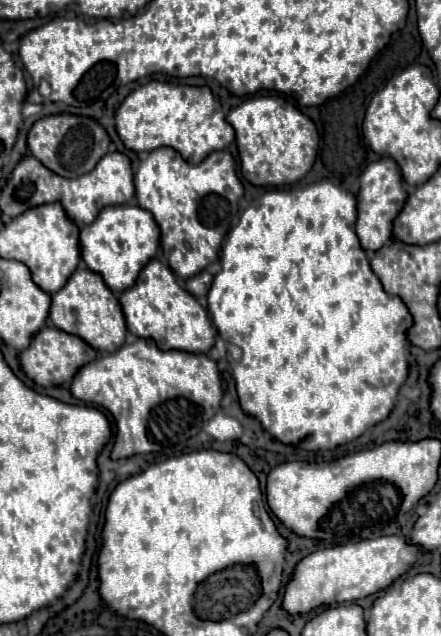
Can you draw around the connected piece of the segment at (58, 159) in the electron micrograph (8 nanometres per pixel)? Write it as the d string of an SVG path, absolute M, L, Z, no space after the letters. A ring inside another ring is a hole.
M52 114L40 118L28 132L28 148L30 152L52 172L76 178L88 174L98 160L108 152L110 136L106 130L92 118L86 116L72 116L72 114Z

